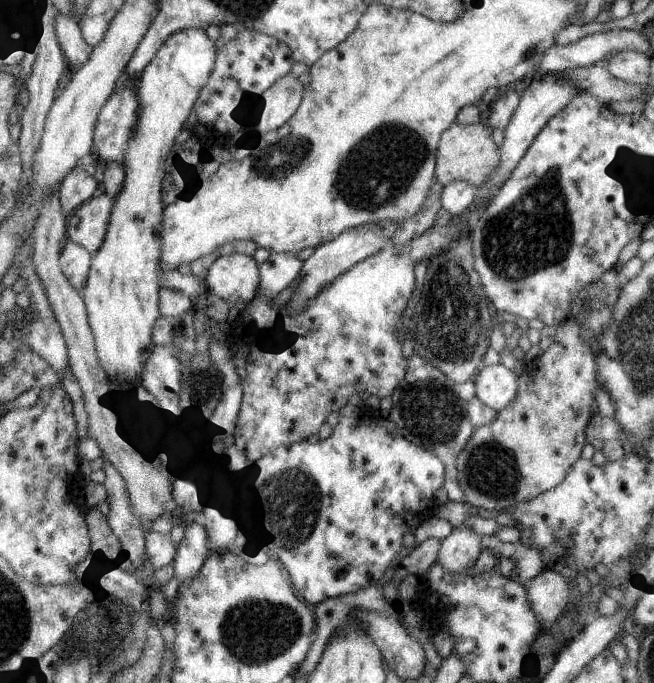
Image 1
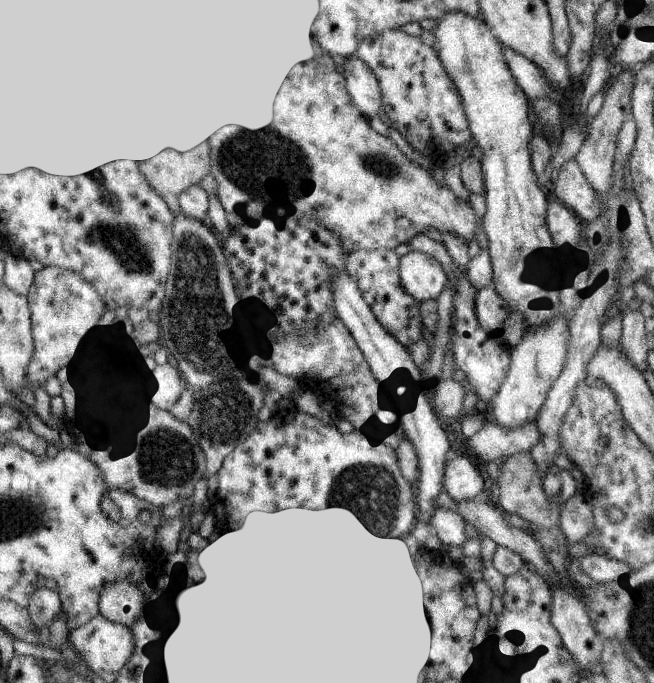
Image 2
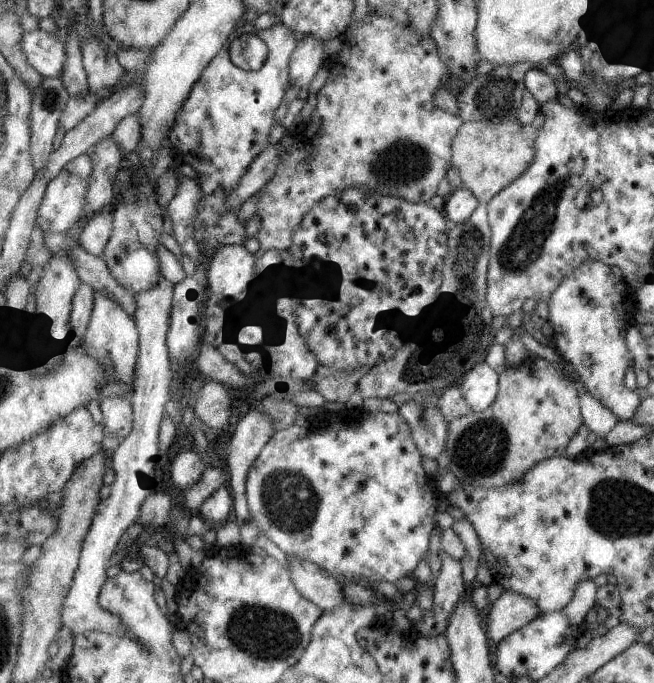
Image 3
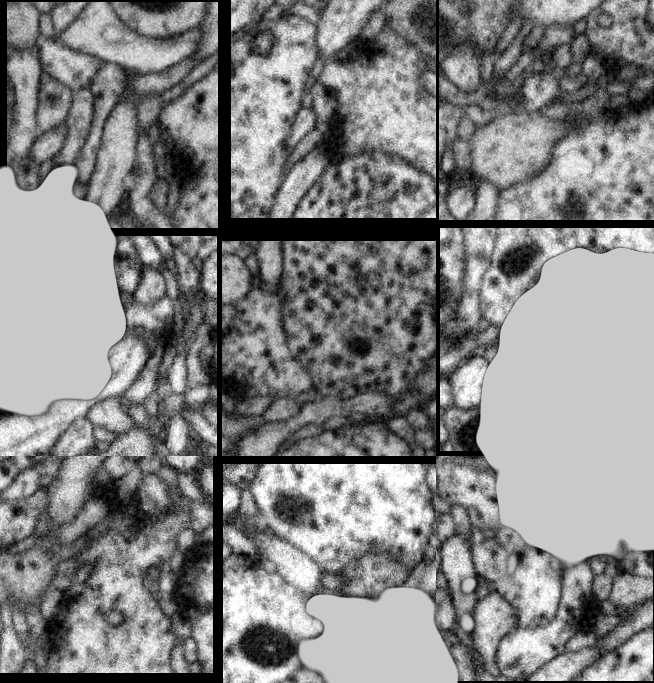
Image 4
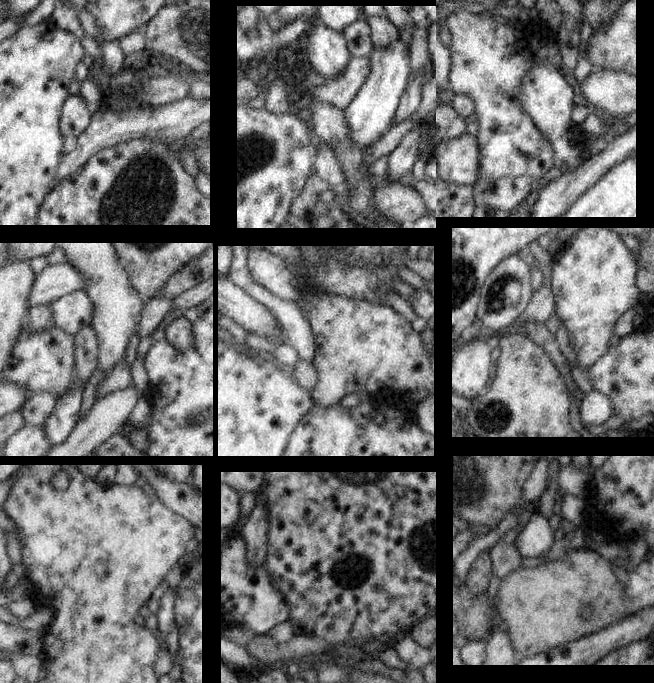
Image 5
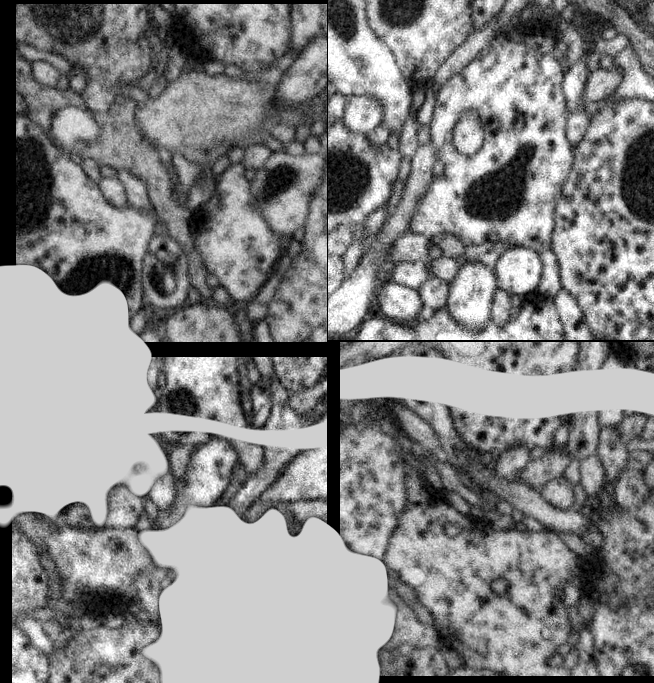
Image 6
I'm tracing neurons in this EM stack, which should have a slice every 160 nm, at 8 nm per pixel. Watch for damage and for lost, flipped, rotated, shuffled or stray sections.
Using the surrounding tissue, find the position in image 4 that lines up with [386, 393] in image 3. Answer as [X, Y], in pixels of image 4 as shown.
[389, 405]

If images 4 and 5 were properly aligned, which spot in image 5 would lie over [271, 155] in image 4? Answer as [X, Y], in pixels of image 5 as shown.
[33, 162]

